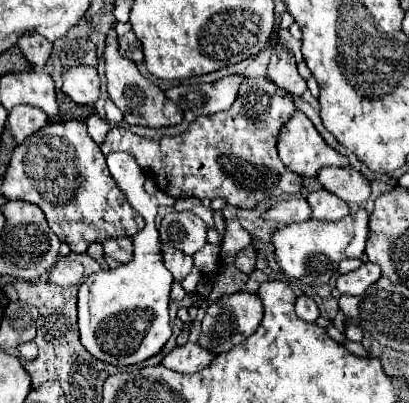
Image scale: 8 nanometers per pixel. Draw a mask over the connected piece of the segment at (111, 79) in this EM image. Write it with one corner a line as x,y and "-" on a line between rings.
115,27
107,33
107,41
105,41
105,51
103,51
103,59
105,59
105,77
107,77
107,93
109,99
121,109
125,121
129,125
145,125
145,127
167,127
167,125
175,125
181,123
183,119
183,111
171,103
165,93
151,83
149,79
145,79
137,65
125,57
121,57
119,53
119,37
115,33

